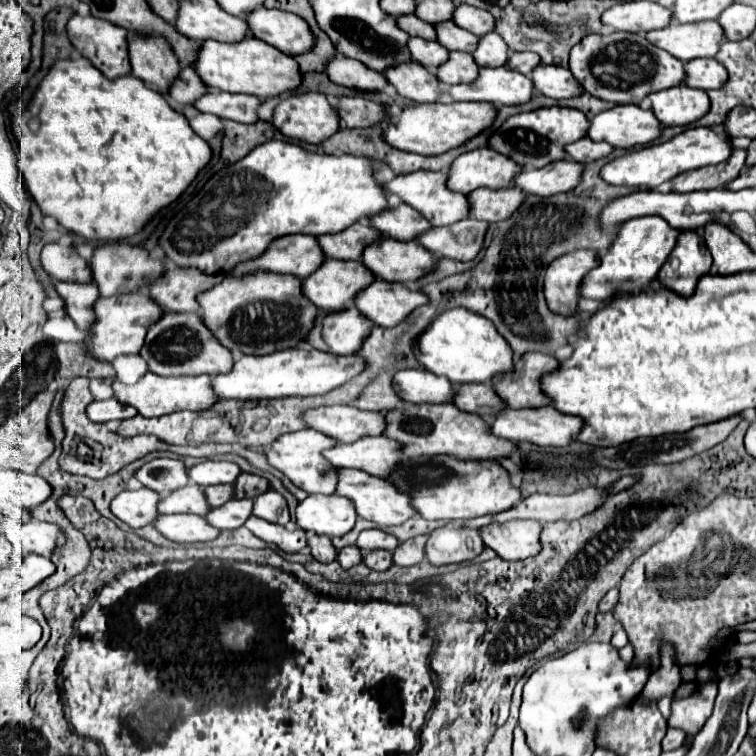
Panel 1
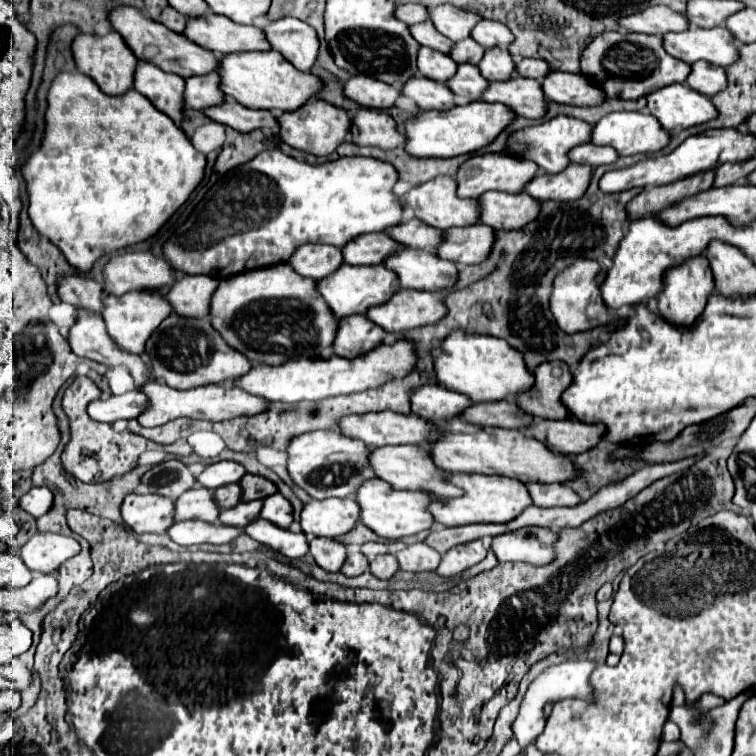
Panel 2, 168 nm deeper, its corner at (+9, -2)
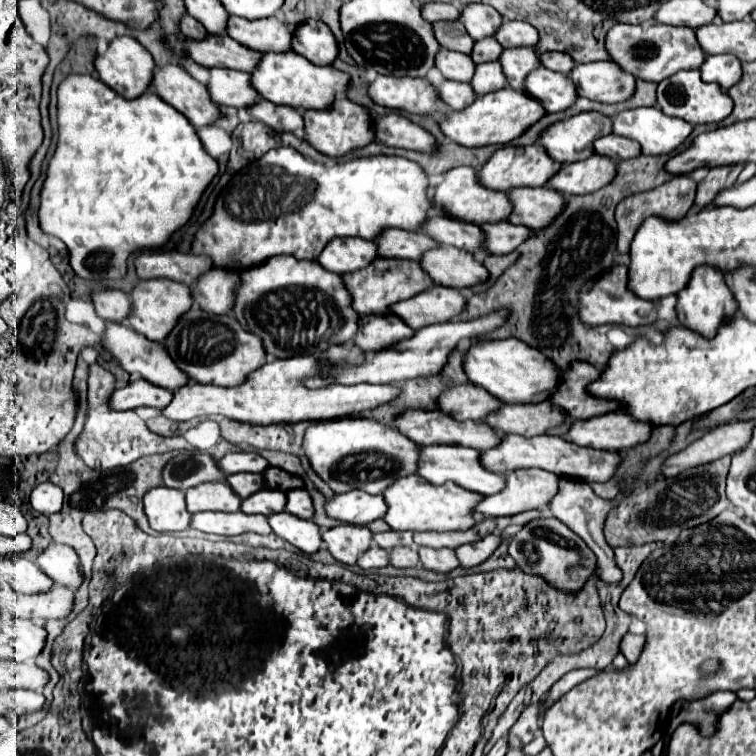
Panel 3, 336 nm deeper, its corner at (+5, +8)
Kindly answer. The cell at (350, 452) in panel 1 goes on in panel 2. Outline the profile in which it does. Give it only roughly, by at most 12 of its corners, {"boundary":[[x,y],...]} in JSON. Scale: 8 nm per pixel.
{"boundary":[[377,447],[373,473],[395,489],[461,495],[425,447]]}

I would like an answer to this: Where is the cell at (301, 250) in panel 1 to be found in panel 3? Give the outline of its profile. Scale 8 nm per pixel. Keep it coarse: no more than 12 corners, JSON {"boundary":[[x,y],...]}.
{"boundary":[[333,239],[319,263],[351,273],[379,257],[375,241]]}

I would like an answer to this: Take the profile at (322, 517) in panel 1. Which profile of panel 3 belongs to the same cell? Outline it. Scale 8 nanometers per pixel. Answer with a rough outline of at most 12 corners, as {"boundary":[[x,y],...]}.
{"boundary":[[335,495],[325,509],[331,519],[367,525],[387,513],[381,495]]}

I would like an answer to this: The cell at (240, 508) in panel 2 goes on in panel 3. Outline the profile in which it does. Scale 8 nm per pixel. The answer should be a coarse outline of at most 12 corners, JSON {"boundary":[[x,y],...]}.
{"boundary":[[261,489],[243,499],[241,511],[269,517],[285,509],[287,495]]}

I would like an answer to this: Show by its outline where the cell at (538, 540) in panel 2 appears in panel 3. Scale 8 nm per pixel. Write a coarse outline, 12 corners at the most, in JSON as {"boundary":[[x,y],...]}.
{"boundary":[[537,519],[509,543],[527,575],[577,595],[597,557],[559,519]]}

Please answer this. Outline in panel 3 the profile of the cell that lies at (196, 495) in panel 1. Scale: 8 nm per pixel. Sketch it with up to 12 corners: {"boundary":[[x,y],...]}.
{"boundary":[[227,483],[187,489],[187,511],[239,511]]}

